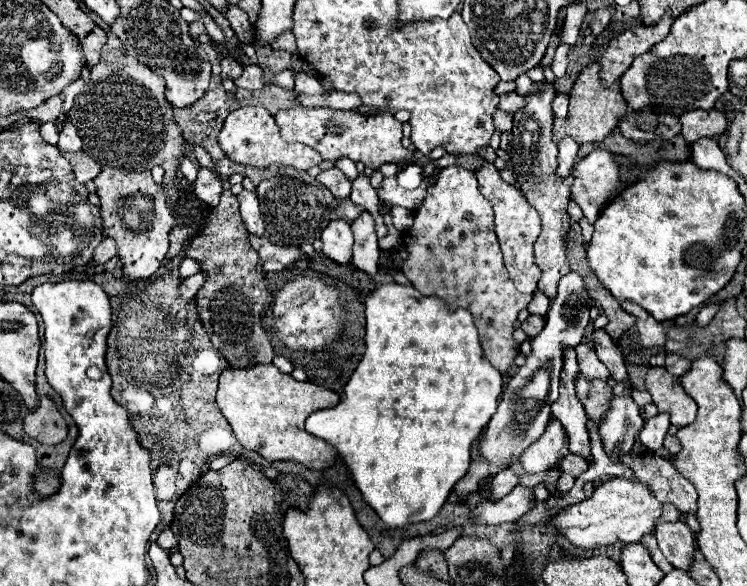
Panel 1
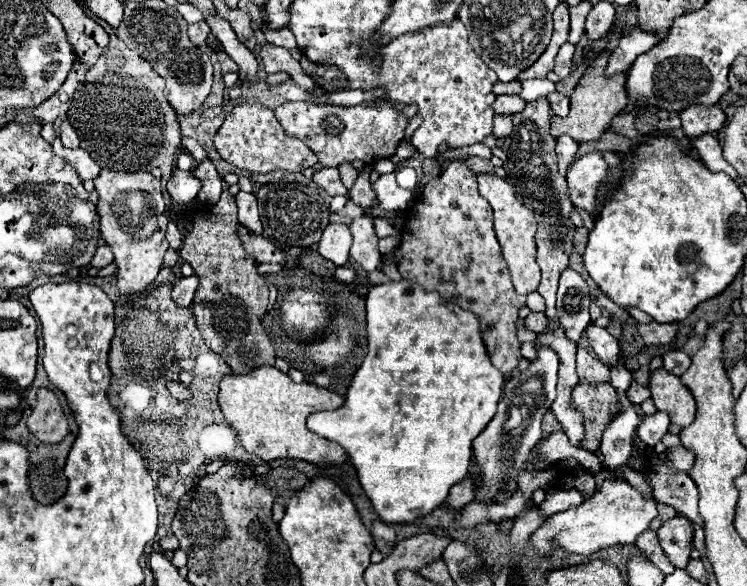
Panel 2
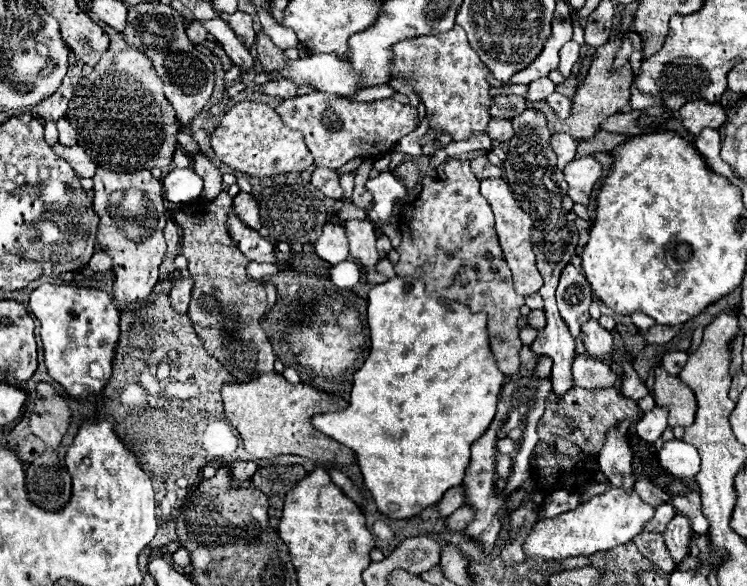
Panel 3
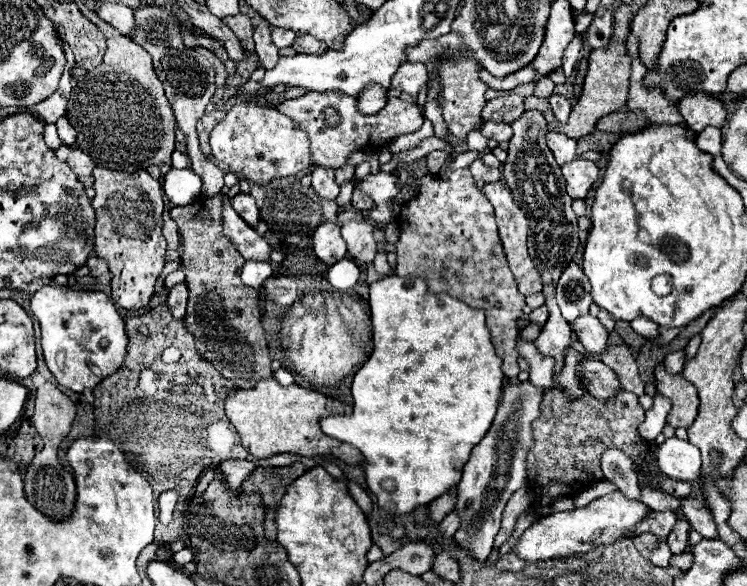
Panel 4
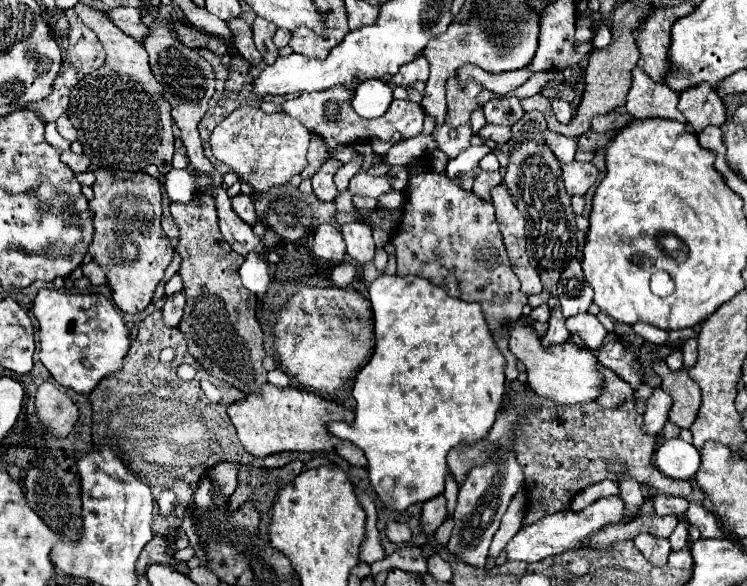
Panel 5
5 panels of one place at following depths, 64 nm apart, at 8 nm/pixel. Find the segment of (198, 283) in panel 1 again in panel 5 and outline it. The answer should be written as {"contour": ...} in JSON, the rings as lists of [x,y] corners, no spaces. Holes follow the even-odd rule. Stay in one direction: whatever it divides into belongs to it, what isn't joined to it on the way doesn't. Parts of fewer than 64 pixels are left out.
{"contour":[[[178,292],[178,294],[174,294],[174,296],[168,296],[168,298],[166,298],[166,304],[164,304],[164,308],[162,308],[162,322],[164,322],[166,326],[170,326],[170,328],[176,328],[178,322],[180,322],[180,318],[182,318],[184,304],[186,304],[184,292]]]}

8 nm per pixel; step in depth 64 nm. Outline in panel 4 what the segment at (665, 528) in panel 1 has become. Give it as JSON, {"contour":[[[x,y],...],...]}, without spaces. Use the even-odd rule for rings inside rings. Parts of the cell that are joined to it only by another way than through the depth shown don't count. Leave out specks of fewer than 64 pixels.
{"contour":[[[678,520],[672,528],[672,532],[668,534],[668,546],[672,550],[672,554],[680,554],[688,548],[688,534],[690,534],[690,524],[686,520]]]}

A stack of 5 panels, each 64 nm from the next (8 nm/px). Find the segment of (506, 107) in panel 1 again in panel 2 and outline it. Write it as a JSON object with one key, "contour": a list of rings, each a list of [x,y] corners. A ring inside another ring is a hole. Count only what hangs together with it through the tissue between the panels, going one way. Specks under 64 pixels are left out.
{"contour":[[[496,96],[494,102],[494,112],[502,116],[514,116],[524,110],[526,102],[520,96]]]}

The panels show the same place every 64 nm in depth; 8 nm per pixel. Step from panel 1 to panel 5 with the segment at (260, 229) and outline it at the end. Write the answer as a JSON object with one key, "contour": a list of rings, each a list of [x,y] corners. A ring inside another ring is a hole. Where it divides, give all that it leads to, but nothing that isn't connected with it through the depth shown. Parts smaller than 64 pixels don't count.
{"contour":[[[238,194],[232,198],[232,210],[250,226],[254,226],[258,220],[256,220],[256,212],[254,212],[254,202],[252,202],[252,196],[244,196],[244,194]]]}

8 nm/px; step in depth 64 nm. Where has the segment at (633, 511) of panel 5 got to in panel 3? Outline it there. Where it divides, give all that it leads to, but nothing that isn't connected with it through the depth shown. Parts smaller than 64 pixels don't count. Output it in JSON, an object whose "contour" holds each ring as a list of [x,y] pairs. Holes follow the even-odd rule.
{"contour":[[[620,424],[618,428],[614,428],[608,434],[606,444],[604,444],[602,452],[598,454],[598,464],[612,486],[624,488],[626,492],[632,492],[634,490],[632,454],[628,450],[628,442],[624,438],[628,428],[630,428],[628,424]]]}

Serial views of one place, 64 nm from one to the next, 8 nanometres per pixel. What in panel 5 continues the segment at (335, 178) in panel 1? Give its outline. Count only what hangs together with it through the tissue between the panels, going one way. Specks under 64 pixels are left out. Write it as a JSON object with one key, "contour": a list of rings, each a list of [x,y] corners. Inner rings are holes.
{"contour":[[[328,160],[324,162],[324,166],[320,168],[320,172],[312,178],[312,188],[314,188],[314,196],[322,202],[332,202],[336,198],[336,186],[334,186],[334,174],[344,166],[344,162],[340,160]]]}

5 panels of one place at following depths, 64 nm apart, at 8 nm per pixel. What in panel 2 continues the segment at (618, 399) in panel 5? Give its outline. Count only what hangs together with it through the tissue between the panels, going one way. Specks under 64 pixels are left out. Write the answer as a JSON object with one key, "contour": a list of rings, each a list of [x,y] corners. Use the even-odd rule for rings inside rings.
{"contour":[[[578,348],[576,374],[578,374],[580,384],[602,384],[602,382],[610,382],[610,368],[606,364],[602,364],[598,358],[594,358],[584,348]]]}

